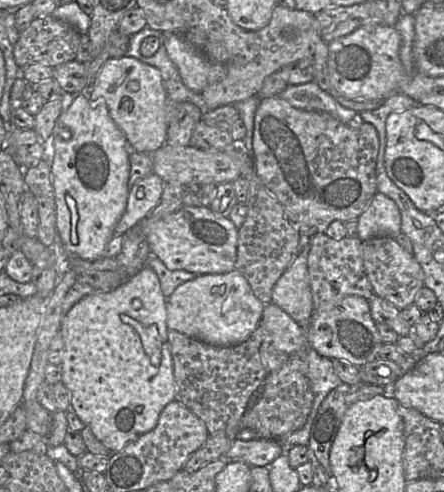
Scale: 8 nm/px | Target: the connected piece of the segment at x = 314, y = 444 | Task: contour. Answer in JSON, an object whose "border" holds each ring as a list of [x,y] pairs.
{"border":[[[363,382],[354,385],[342,383],[334,388],[320,404],[313,420],[307,446],[310,460],[315,459],[331,475],[330,449],[346,410],[359,400],[389,394],[390,390]]]}

